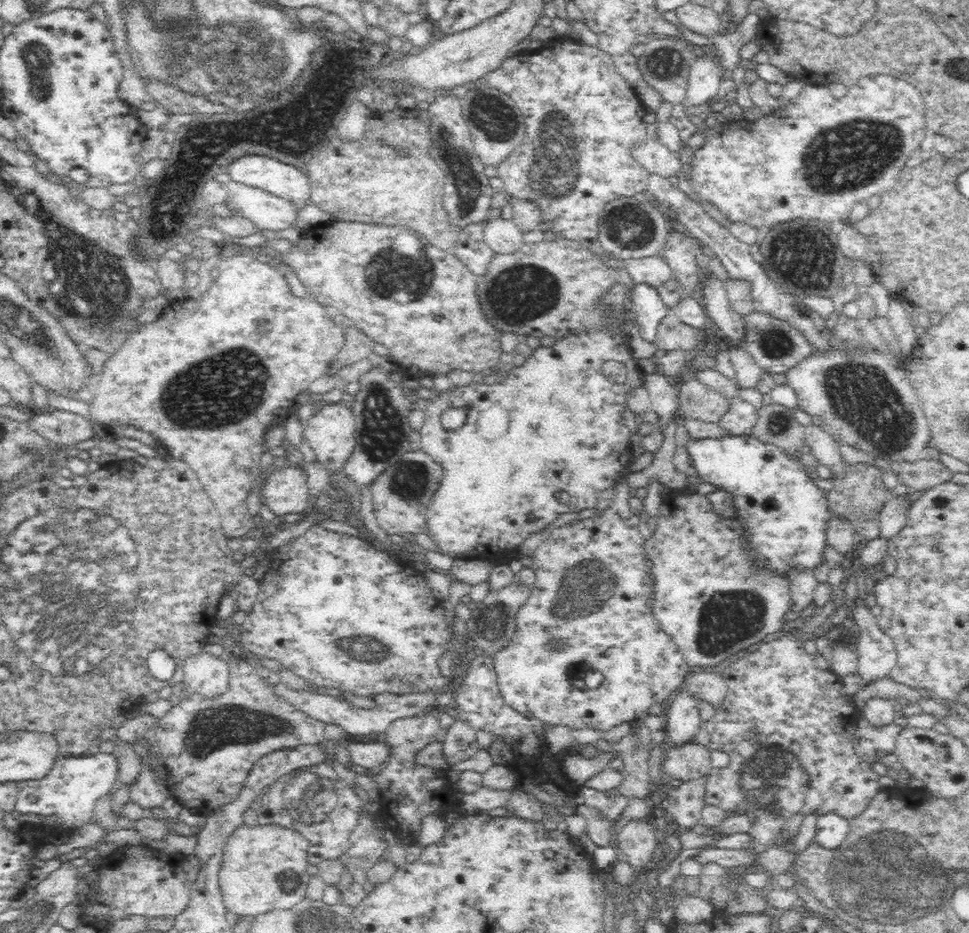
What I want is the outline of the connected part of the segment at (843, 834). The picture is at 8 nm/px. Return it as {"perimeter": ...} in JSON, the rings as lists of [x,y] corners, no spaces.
{"perimeter":[[[830,811],[817,816],[814,841],[827,849],[840,848],[844,844],[850,829],[850,818]]]}

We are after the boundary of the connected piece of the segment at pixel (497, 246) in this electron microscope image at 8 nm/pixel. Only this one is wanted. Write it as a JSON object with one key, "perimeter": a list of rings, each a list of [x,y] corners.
{"perimeter":[[[494,218],[483,222],[484,242],[496,253],[516,253],[524,243],[522,232],[514,220]]]}

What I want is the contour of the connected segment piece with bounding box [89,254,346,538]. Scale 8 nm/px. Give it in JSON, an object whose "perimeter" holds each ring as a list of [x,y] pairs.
{"perimeter":[[[241,254],[238,257],[222,261],[222,266],[217,270],[216,283],[198,299],[194,300],[185,296],[175,296],[162,312],[162,317],[156,322],[142,324],[140,330],[124,340],[120,350],[107,355],[103,368],[95,378],[95,395],[90,409],[90,420],[94,420],[98,426],[108,429],[109,433],[118,433],[120,428],[137,428],[142,432],[148,432],[158,442],[164,452],[174,460],[182,460],[194,469],[200,483],[206,490],[206,496],[210,497],[210,504],[223,517],[221,527],[225,535],[232,537],[242,536],[255,526],[253,515],[247,508],[246,497],[250,496],[250,489],[254,488],[255,477],[260,464],[260,452],[264,448],[264,434],[266,428],[273,422],[284,421],[289,418],[291,411],[295,411],[294,398],[302,390],[312,391],[316,379],[320,380],[330,372],[330,364],[338,359],[338,354],[344,348],[346,334],[340,330],[332,318],[326,316],[324,306],[314,296],[296,294],[294,288],[290,288],[286,280],[286,268],[272,262],[262,263],[252,254]]]}

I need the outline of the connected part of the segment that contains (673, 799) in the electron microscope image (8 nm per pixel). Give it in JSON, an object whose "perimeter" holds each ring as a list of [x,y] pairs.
{"perimeter":[[[707,777],[683,782],[663,794],[668,812],[674,818],[682,832],[701,823],[701,814],[705,805]]]}

